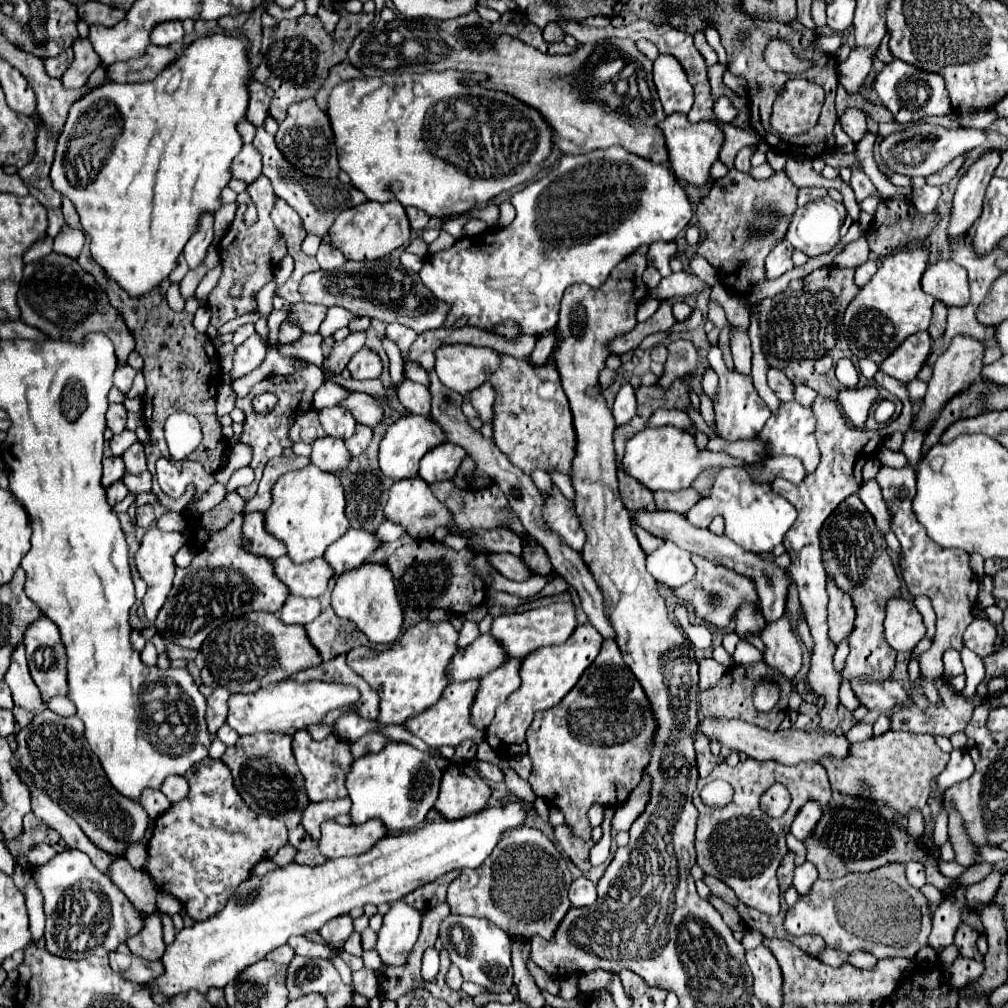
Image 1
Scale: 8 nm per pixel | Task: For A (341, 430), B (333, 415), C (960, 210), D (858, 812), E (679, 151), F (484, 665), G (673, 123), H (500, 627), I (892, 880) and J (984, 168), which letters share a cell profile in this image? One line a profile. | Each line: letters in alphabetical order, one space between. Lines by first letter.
A B
C J
D
E G
F
H
I

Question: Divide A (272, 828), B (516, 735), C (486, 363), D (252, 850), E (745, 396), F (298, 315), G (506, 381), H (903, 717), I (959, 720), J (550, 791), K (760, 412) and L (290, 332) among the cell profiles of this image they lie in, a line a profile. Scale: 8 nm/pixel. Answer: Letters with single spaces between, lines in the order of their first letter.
A D
B
C
E K
F
G
H I
J
L

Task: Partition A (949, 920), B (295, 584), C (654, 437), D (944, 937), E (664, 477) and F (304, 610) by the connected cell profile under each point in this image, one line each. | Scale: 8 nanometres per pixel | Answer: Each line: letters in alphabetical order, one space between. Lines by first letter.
A D
B
C E
F

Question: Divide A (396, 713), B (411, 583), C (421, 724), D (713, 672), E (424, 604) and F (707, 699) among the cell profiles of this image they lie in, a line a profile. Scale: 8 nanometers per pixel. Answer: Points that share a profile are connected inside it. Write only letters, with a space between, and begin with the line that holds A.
A
B E
C
D
F

